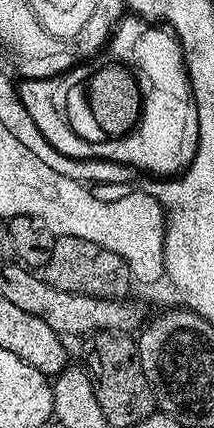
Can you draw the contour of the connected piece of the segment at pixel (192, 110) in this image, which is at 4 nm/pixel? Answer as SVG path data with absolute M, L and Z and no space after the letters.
M134 20L127 26L119 25L116 33L105 43L104 54L107 58L103 60L102 66L106 71L103 74L94 74L90 78L90 70L85 64L79 65L73 70L67 70L64 76L56 78L22 78L17 83L16 89L24 108L28 108L28 116L36 123L36 128L60 152L69 158L105 158L108 162L125 162L127 166L135 171L145 172L150 176L177 176L187 170L198 156L198 109L194 103L194 93L190 91L190 77L186 75L186 61L182 58L182 44L174 37L169 29L158 24L147 24L142 20Z

